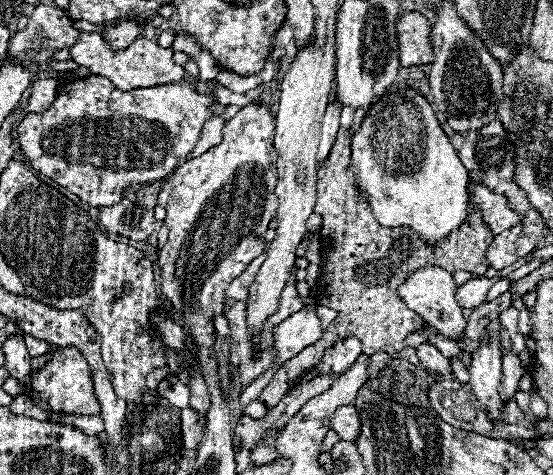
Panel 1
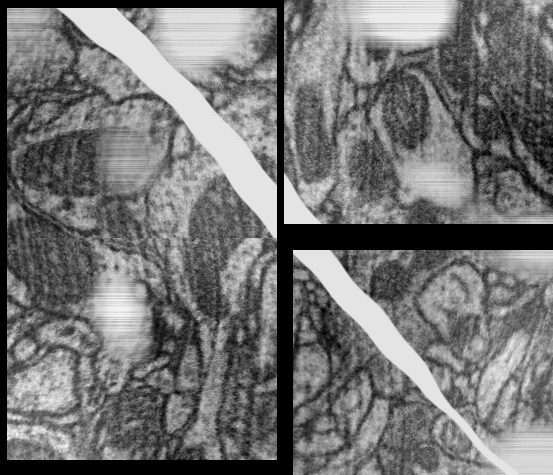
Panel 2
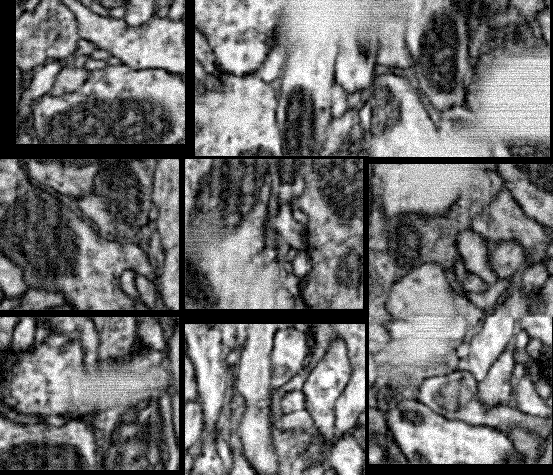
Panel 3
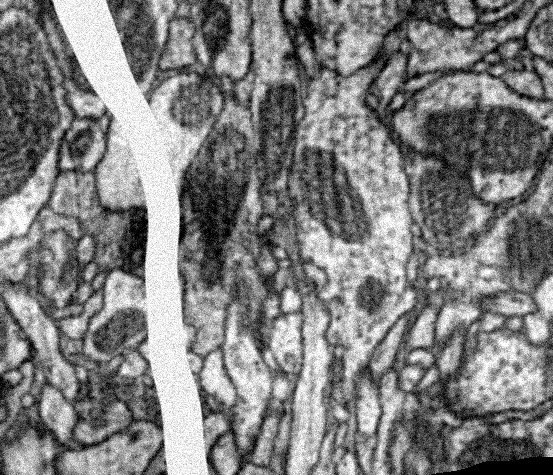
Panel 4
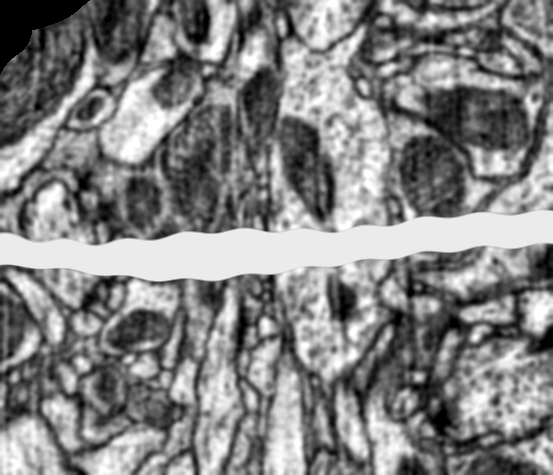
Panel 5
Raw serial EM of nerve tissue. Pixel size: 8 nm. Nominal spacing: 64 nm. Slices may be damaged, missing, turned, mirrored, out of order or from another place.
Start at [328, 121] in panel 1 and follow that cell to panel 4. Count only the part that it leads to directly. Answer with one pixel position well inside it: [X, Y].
[242, 89]

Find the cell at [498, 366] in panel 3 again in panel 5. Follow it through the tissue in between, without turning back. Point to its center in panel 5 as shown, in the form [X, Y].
[64, 416]

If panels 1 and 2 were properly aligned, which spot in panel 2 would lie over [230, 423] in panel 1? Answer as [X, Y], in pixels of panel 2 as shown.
[222, 417]

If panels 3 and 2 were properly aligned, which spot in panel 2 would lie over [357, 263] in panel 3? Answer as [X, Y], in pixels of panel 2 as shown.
[391, 273]

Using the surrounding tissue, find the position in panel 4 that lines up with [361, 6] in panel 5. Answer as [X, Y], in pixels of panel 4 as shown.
[387, 31]

